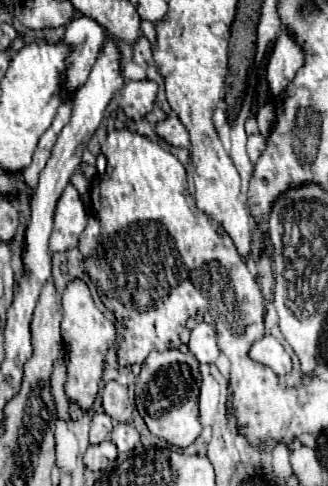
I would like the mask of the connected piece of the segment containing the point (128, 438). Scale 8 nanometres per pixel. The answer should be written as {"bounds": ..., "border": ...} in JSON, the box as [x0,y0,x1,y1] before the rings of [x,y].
{"bounds":[112,424,140,452],"border":[[[116,424],[112,430],[112,442],[118,446],[118,452],[132,452],[140,444],[140,434],[132,424]]]}

